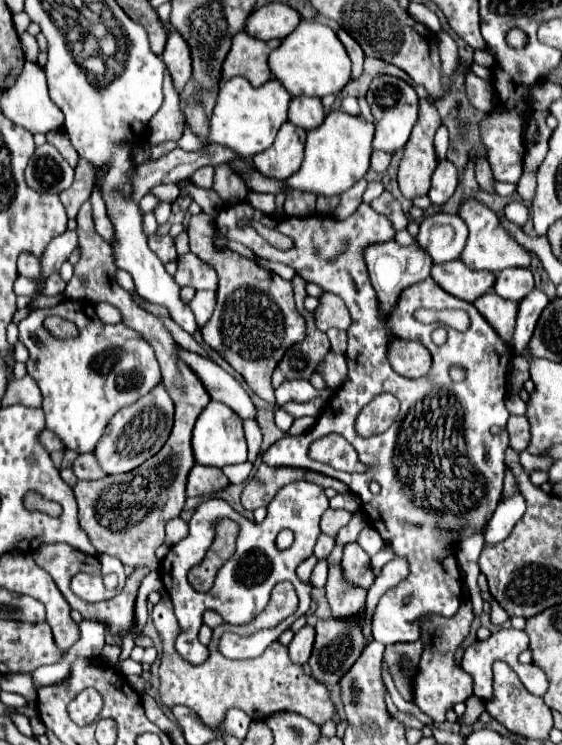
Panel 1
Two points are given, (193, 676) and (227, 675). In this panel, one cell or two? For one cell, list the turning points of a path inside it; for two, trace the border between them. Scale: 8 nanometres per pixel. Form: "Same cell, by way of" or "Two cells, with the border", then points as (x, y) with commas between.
Same cell, by way of (194, 674)

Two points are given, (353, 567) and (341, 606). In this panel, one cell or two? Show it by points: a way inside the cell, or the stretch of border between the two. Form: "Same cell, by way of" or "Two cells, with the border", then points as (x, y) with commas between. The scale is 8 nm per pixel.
Two cells, with the border (341, 563), (345, 581), (351, 582), (353, 585), (356, 586), (361, 586), (361, 589), (367, 589)

